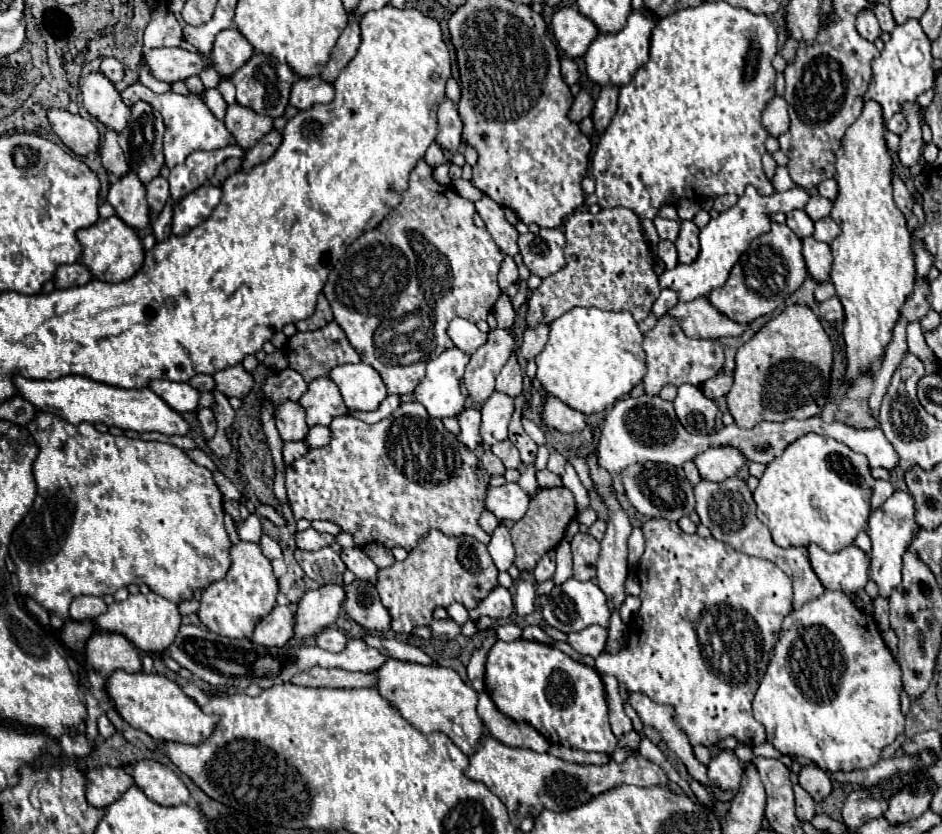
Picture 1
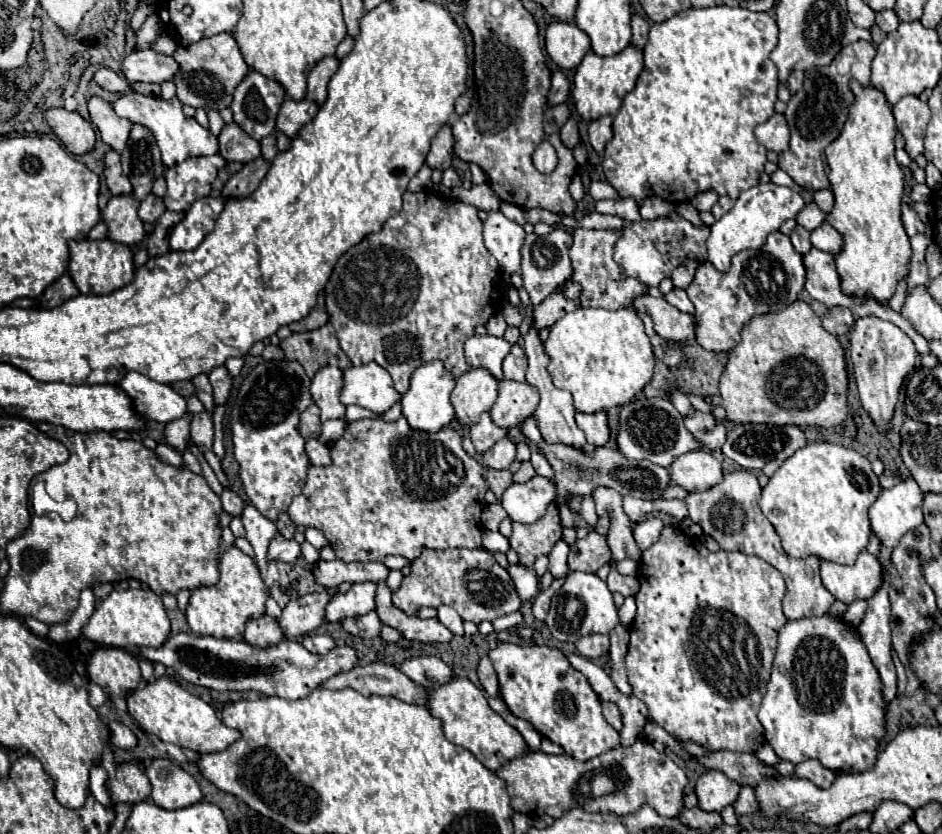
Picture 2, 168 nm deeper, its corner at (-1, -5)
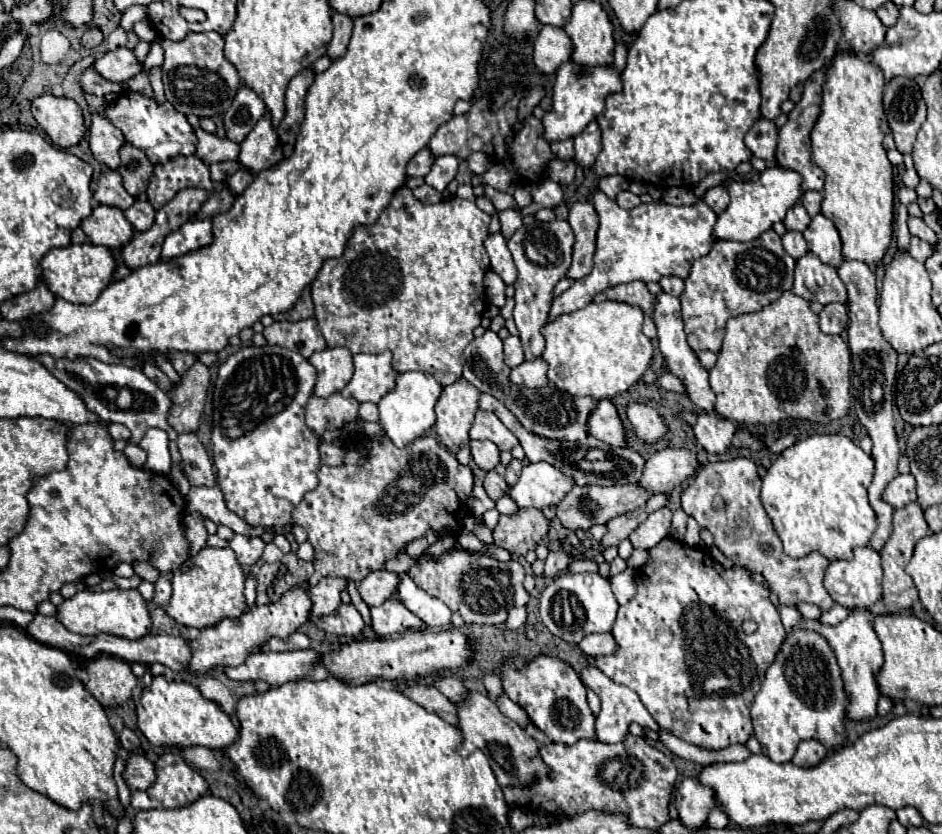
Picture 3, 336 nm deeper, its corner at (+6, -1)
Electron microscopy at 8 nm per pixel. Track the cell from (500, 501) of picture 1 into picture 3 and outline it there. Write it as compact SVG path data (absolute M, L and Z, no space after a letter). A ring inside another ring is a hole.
M547 462L527 464L515 486L509 488L511 500L519 508L555 506L573 488L573 480Z

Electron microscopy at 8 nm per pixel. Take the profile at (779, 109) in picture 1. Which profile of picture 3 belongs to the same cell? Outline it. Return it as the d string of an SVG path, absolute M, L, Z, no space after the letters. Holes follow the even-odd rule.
M759 118L751 128L749 128L749 132L745 134L745 144L747 144L747 148L755 154L755 156L759 156L759 158L763 158L763 160L767 160L767 162L773 162L773 158L775 158L775 150L777 150L777 126L775 126L775 122L773 120L767 120L767 118Z

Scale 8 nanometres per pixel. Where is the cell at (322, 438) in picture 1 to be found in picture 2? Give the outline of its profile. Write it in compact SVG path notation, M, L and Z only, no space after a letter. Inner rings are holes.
M338 418L338 420L326 420L326 422L322 424L320 442L324 442L324 444L332 444L332 442L340 440L342 434L346 432L346 426L348 426L348 422L342 420L342 418Z

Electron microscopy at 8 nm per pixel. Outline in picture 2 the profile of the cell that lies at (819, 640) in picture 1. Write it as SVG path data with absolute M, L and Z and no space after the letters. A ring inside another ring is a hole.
M828 614L790 620L782 626L772 678L758 712L758 720L764 726L764 738L780 760L800 764L808 758L816 758L836 772L868 770L868 766L876 762L876 746L884 736L884 714L886 702L880 698L878 670L872 666L872 660L868 658L860 638L856 638L852 626Z

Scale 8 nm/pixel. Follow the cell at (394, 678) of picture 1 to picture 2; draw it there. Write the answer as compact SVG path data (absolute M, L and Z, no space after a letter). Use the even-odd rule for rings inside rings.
M454 678L450 684L428 690L428 694L430 696L428 696L426 708L432 714L436 714L436 718L442 720L446 738L452 744L462 746L464 750L472 752L476 758L480 758L480 762L486 768L498 770L506 762L530 752L530 748L528 748L526 740L522 738L522 734L488 706L488 700L484 696L484 692L480 688L476 688L470 680Z

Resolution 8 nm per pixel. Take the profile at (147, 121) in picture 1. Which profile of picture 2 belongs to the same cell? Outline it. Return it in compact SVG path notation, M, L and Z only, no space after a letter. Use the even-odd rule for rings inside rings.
M134 126L130 132L128 148L122 152L122 170L130 178L138 200L144 200L152 192L154 180L164 174L160 150L144 126Z

